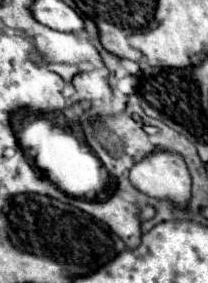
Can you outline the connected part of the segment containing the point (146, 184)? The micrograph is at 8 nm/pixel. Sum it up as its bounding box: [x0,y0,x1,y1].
[129,152,191,210]

